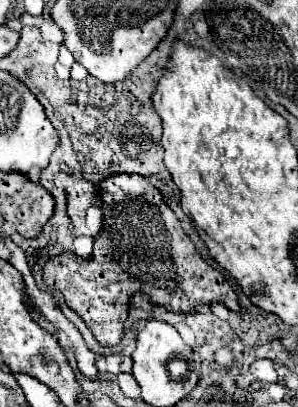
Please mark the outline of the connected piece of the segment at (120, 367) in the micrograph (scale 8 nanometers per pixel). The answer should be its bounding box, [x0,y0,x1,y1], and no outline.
[95,355,131,373]

